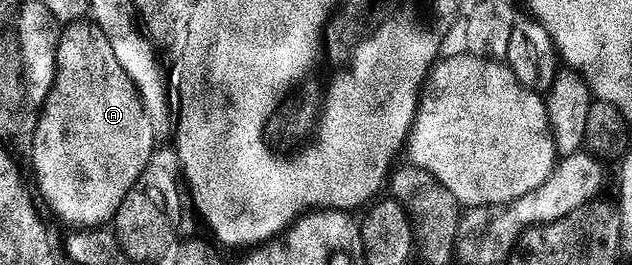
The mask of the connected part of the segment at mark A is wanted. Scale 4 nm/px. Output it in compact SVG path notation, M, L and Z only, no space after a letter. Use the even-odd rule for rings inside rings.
M90 19L81 21L71 21L62 30L62 38L58 44L57 51L57 75L54 77L54 85L50 89L49 96L42 108L42 114L38 117L38 126L34 128L30 145L30 159L34 163L34 171L38 179L38 189L42 192L43 197L48 201L49 207L57 211L62 218L76 227L102 227L107 223L113 222L114 212L120 207L124 195L128 195L128 187L140 179L140 171L151 164L150 155L154 151L156 138L152 131L152 123L148 123L148 115L144 113L144 103L129 75L120 67L115 53L112 51L112 43L108 43L108 35L100 31L100 27Z

